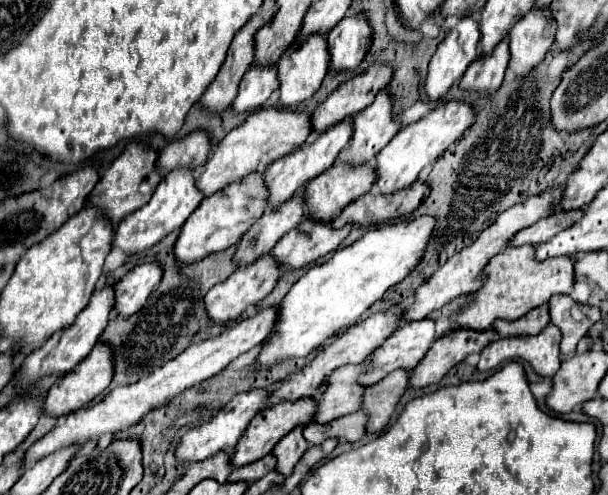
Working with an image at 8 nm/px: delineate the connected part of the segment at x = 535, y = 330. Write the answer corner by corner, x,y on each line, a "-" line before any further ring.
548,305
536,307
530,313
526,313
524,317
516,319
516,321
506,321
506,319
498,319
494,321
494,329
500,333
500,337
512,337
512,335
538,335
548,323

